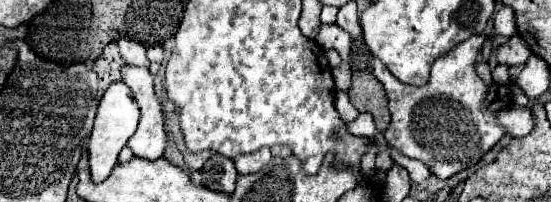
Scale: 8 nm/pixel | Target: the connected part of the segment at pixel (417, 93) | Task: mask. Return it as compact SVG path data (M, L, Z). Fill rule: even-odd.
M474 35L466 41L462 41L462 45L456 45L444 57L438 57L438 61L434 61L434 65L432 65L430 81L424 87L414 87L414 85L406 85L406 83L398 81L390 71L386 71L386 67L380 59L374 59L374 63L372 63L374 77L386 89L388 109L390 109L390 115L392 115L390 127L384 133L386 141L392 147L396 147L400 153L404 153L406 157L422 161L430 169L430 173L436 175L438 179L448 179L448 177L460 173L462 169L468 169L468 167L476 165L506 135L506 129L502 129L502 125L498 125L496 113L502 107L504 109L512 107L512 83L506 83L506 85L502 85L502 89L496 89L498 83L486 85L478 77L476 57L478 57L478 53L484 45L484 39L486 39L484 35Z

